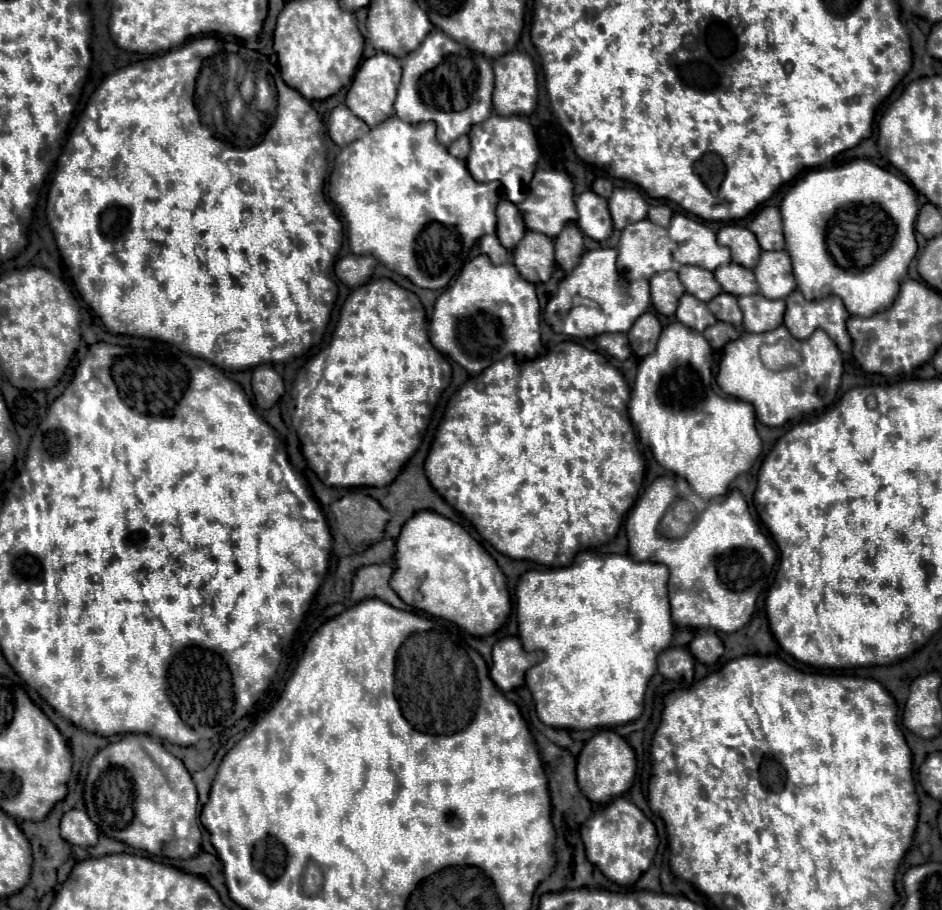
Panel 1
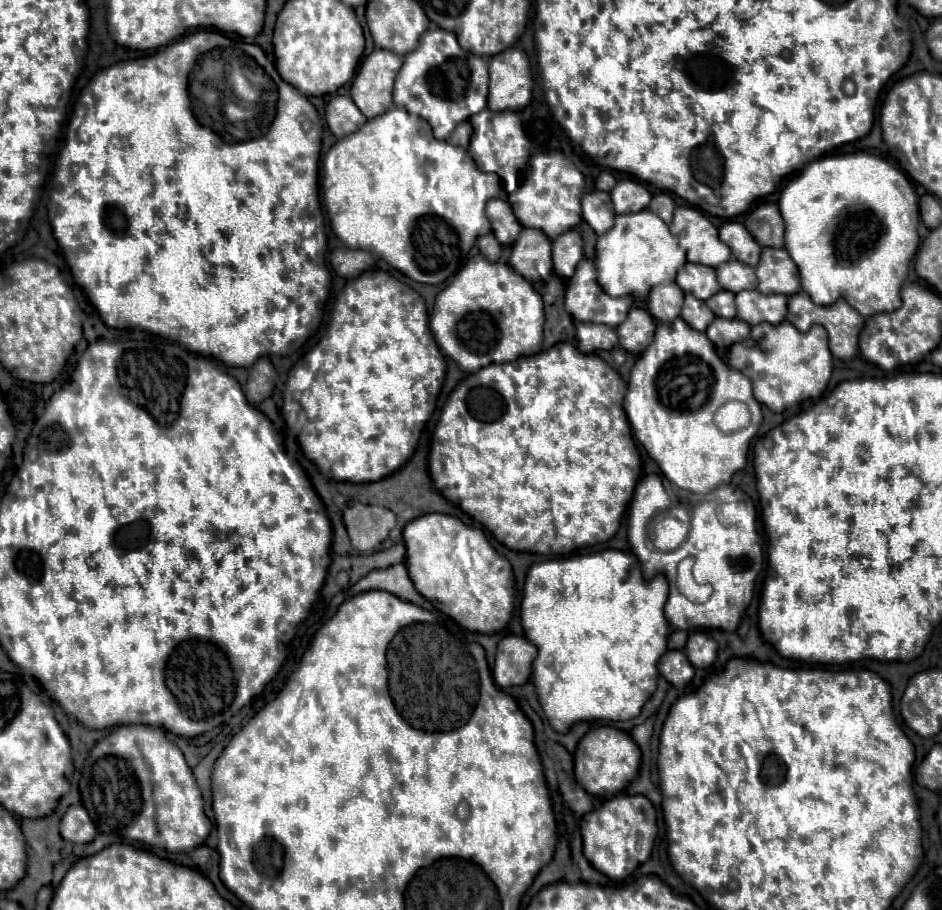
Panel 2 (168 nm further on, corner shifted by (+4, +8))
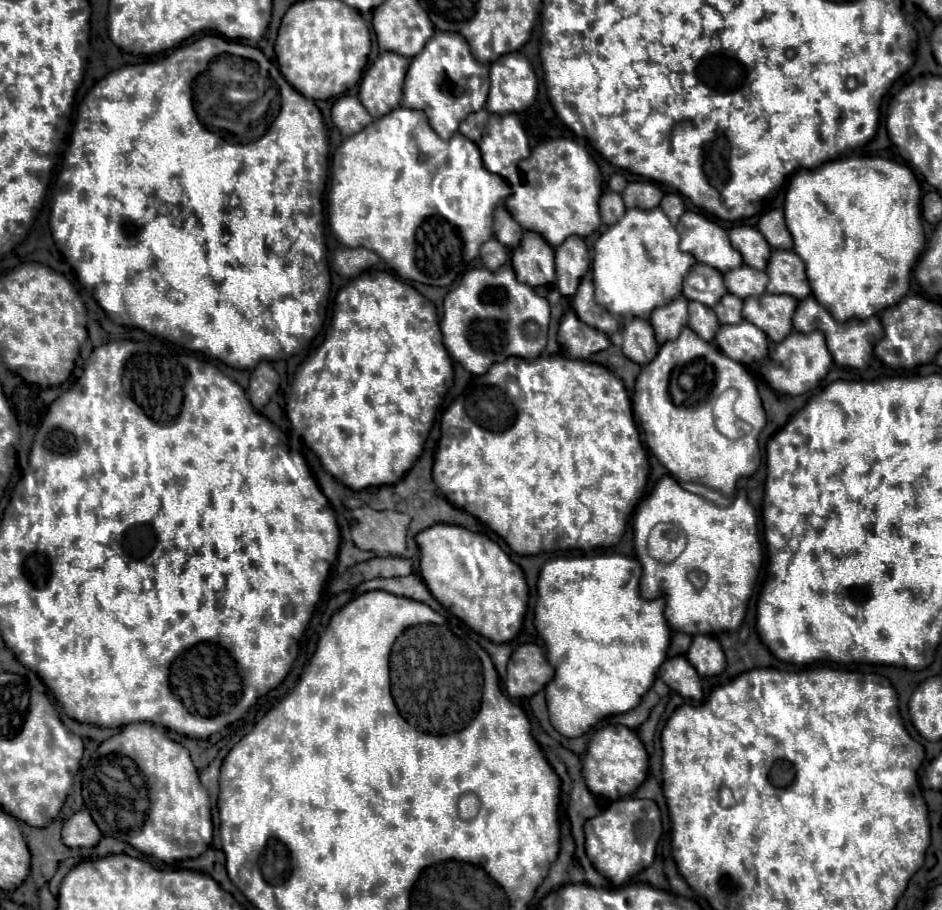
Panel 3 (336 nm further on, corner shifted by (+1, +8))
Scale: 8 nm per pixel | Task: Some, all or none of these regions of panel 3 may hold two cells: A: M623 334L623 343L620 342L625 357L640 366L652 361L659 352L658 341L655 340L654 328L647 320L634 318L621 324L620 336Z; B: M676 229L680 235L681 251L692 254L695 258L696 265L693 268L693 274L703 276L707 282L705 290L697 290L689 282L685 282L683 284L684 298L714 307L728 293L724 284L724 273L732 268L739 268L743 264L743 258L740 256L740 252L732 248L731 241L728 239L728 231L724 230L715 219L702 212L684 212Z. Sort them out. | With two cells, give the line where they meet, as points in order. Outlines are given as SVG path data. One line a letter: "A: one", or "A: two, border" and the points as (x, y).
A: one
B: two, border (696, 263), (706, 263), (723, 273)

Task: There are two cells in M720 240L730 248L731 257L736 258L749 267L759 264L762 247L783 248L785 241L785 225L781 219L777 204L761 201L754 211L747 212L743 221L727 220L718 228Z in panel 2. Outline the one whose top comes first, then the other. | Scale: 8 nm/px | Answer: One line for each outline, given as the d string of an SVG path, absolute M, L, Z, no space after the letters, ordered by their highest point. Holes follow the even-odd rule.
M761 201L742 222L761 247L784 247L785 225L777 204Z
M727 220L718 228L720 240L730 248L731 257L749 267L759 264L762 247L742 221Z

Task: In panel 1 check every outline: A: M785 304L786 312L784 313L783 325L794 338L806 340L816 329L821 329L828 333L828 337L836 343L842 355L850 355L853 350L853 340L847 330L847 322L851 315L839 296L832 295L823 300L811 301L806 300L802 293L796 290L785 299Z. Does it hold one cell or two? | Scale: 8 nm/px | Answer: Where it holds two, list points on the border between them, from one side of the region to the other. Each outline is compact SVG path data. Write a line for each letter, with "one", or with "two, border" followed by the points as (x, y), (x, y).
A: one

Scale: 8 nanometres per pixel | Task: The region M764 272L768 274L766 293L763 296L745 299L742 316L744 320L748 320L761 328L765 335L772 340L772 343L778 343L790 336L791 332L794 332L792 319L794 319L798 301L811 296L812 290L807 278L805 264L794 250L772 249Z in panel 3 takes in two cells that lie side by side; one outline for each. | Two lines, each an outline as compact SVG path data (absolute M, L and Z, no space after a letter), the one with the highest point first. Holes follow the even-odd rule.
M772 249L764 272L768 274L766 293L793 296L797 301L812 295L805 264L794 250Z
M765 293L745 299L742 316L761 328L772 343L778 343L794 332L792 319L797 305L798 301L793 296Z

